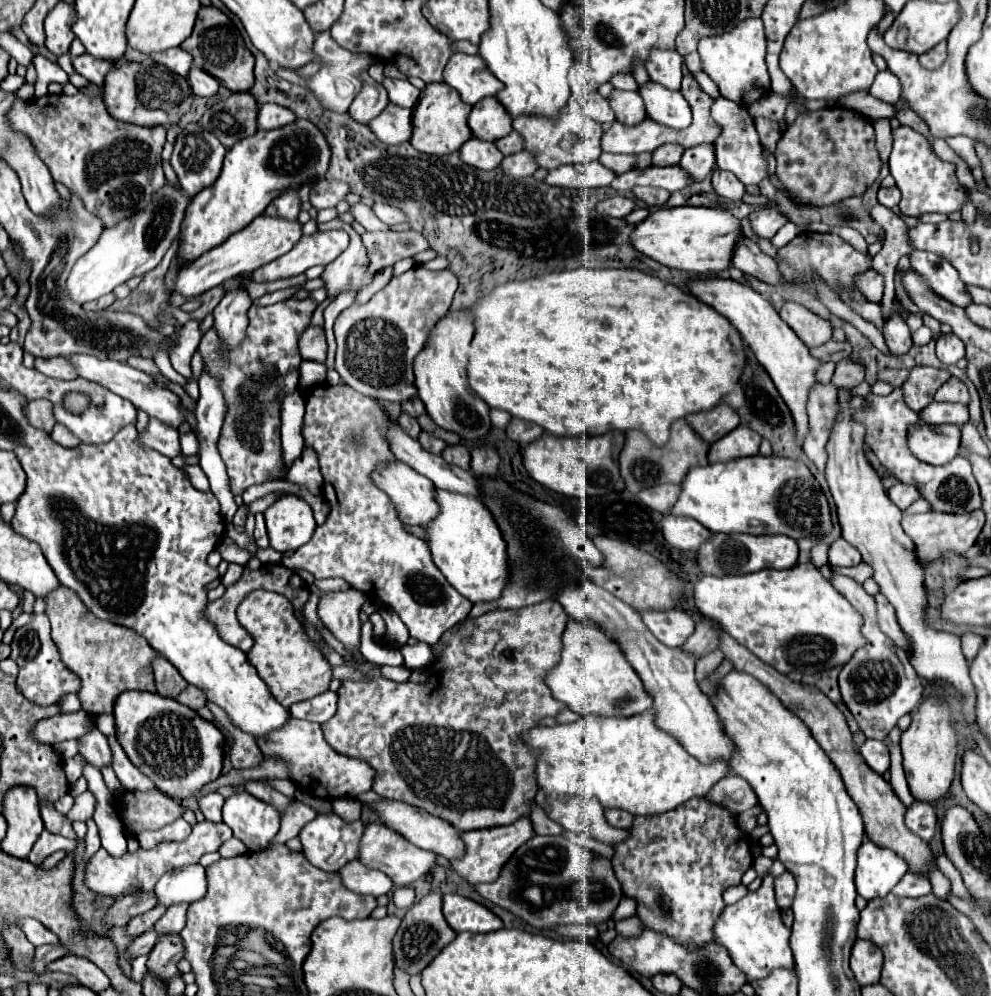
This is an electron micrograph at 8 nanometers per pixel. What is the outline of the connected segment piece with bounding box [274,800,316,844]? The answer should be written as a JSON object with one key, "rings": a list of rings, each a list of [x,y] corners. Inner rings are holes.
{"rings":[[[292,800],[286,806],[284,814],[282,814],[282,828],[280,828],[278,836],[274,838],[274,842],[282,842],[284,844],[290,838],[296,838],[300,834],[302,826],[308,824],[314,816],[316,816],[316,812],[310,806],[298,802],[298,800]]]}

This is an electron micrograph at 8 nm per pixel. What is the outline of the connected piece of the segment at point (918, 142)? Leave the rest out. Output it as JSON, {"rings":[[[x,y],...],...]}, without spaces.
{"rings":[[[900,126],[892,130],[892,134],[894,134],[894,148],[888,164],[890,164],[890,174],[894,176],[902,192],[902,200],[900,200],[902,214],[918,218],[924,212],[950,214],[954,210],[960,210],[968,194],[954,174],[956,164],[940,160],[932,150],[932,144],[928,142],[928,138],[908,126]]]}

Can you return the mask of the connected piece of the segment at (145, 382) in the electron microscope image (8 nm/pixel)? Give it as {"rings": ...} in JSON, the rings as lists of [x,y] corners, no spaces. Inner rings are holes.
{"rings":[[[74,354],[74,356],[70,356],[70,360],[74,362],[74,366],[82,378],[92,380],[92,382],[112,390],[114,394],[130,400],[138,410],[146,412],[150,418],[156,418],[170,428],[178,428],[180,424],[186,422],[184,410],[180,406],[180,398],[166,386],[156,386],[152,376],[148,376],[136,368],[130,368],[128,364],[122,364],[116,360],[98,360],[96,356],[88,356],[88,354]]]}

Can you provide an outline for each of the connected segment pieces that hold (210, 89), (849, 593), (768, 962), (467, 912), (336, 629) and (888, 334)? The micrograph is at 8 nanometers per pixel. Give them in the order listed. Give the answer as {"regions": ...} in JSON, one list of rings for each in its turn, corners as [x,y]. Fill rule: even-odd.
{"regions":[[[[190,68],[190,74],[188,74],[188,82],[190,82],[190,88],[192,88],[192,94],[194,96],[214,96],[220,88],[218,80],[214,76],[210,76],[208,72],[200,70],[200,68]]],[[[832,572],[830,578],[832,586],[862,614],[864,626],[862,634],[866,636],[868,644],[862,646],[852,660],[840,670],[840,692],[842,700],[848,706],[848,710],[854,714],[860,730],[866,734],[866,738],[878,738],[882,740],[898,722],[900,716],[912,712],[920,700],[922,700],[922,678],[908,668],[898,656],[896,644],[884,636],[876,624],[876,602],[874,598],[862,588],[862,584],[856,584],[856,580],[848,576],[840,576],[838,572]]],[[[764,876],[756,892],[748,892],[742,900],[728,906],[714,926],[714,940],[728,948],[734,964],[748,980],[762,980],[776,968],[794,970],[794,954],[790,950],[790,928],[780,918],[780,908],[774,900],[774,876]]],[[[460,894],[444,896],[444,918],[454,932],[486,934],[502,928],[502,920],[486,906]]],[[[348,588],[344,592],[328,592],[318,600],[318,616],[324,626],[354,654],[356,660],[362,660],[360,654],[360,606],[364,604],[364,592]]],[[[900,310],[894,312],[890,320],[886,320],[884,326],[884,338],[892,354],[902,356],[912,348],[912,338],[910,338],[910,328],[906,326],[906,320],[900,316]]]]}

